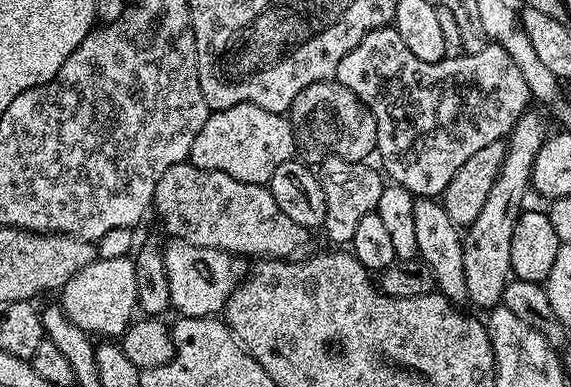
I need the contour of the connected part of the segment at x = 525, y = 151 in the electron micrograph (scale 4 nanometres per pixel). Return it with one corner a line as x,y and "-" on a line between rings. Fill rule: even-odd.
534,112
521,115
510,127
505,164
501,164
501,172
493,188
489,188
489,200
485,200
485,208
481,208
477,220
473,220
462,235
465,288
470,305
494,308
503,301
503,293
513,278
509,248
513,244
515,221
525,209
523,189
532,185
535,157
548,137
546,124

